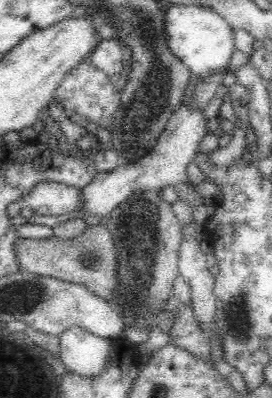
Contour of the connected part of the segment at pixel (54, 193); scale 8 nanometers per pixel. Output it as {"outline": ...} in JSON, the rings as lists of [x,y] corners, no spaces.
{"outline":[[[38,182],[22,196],[21,202],[36,215],[66,215],[78,209],[82,202],[82,193],[78,187],[55,182]]]}

